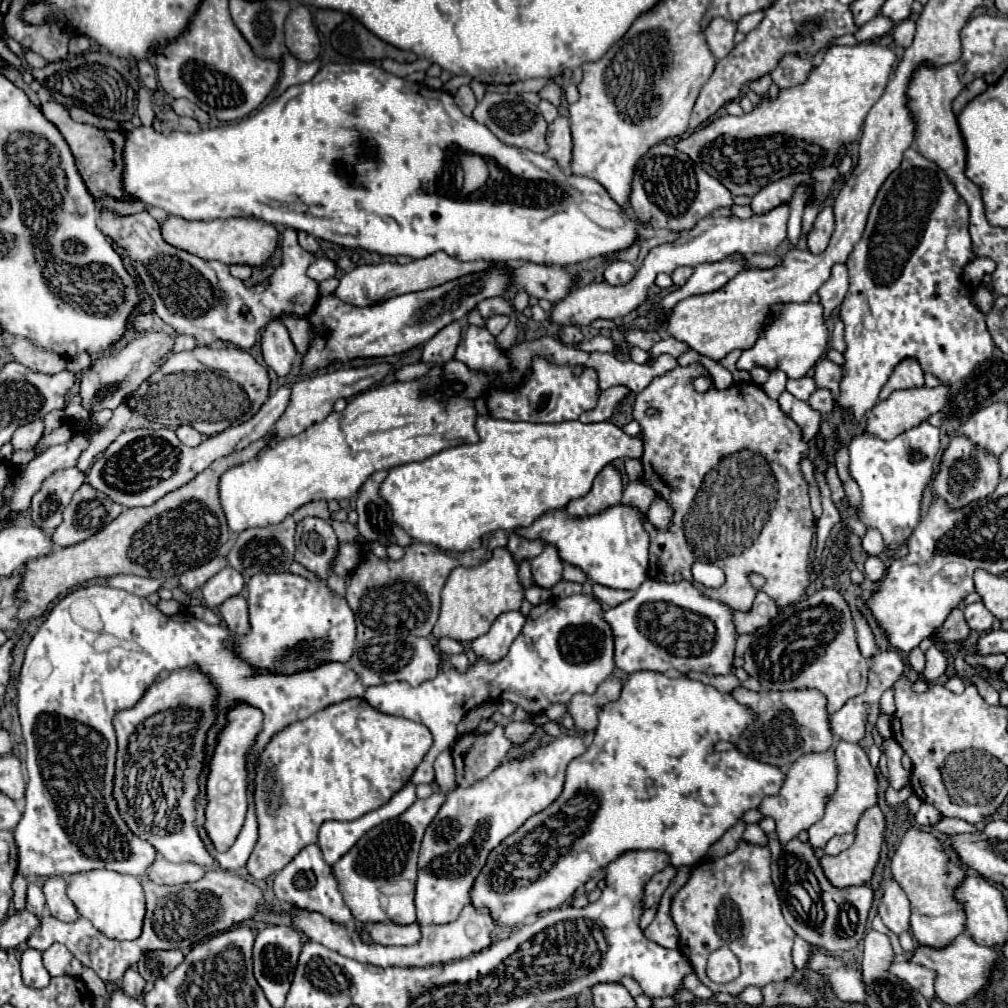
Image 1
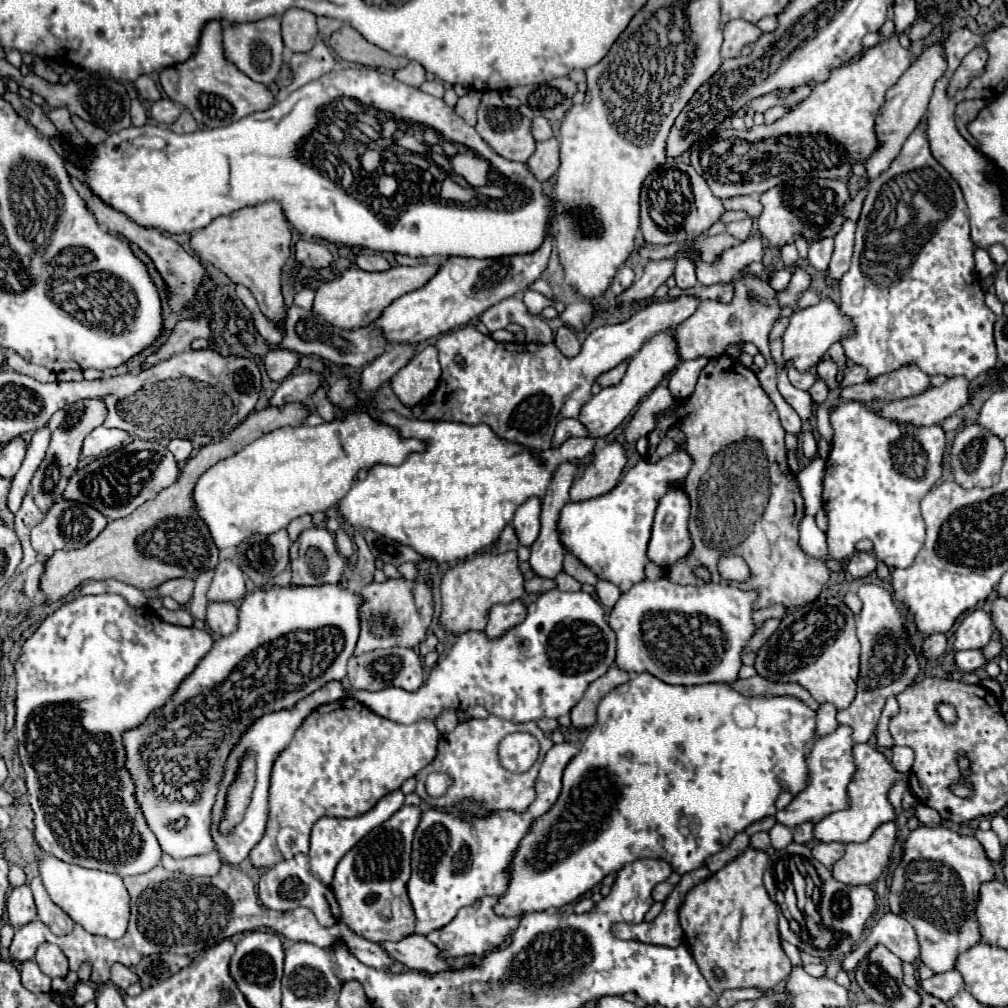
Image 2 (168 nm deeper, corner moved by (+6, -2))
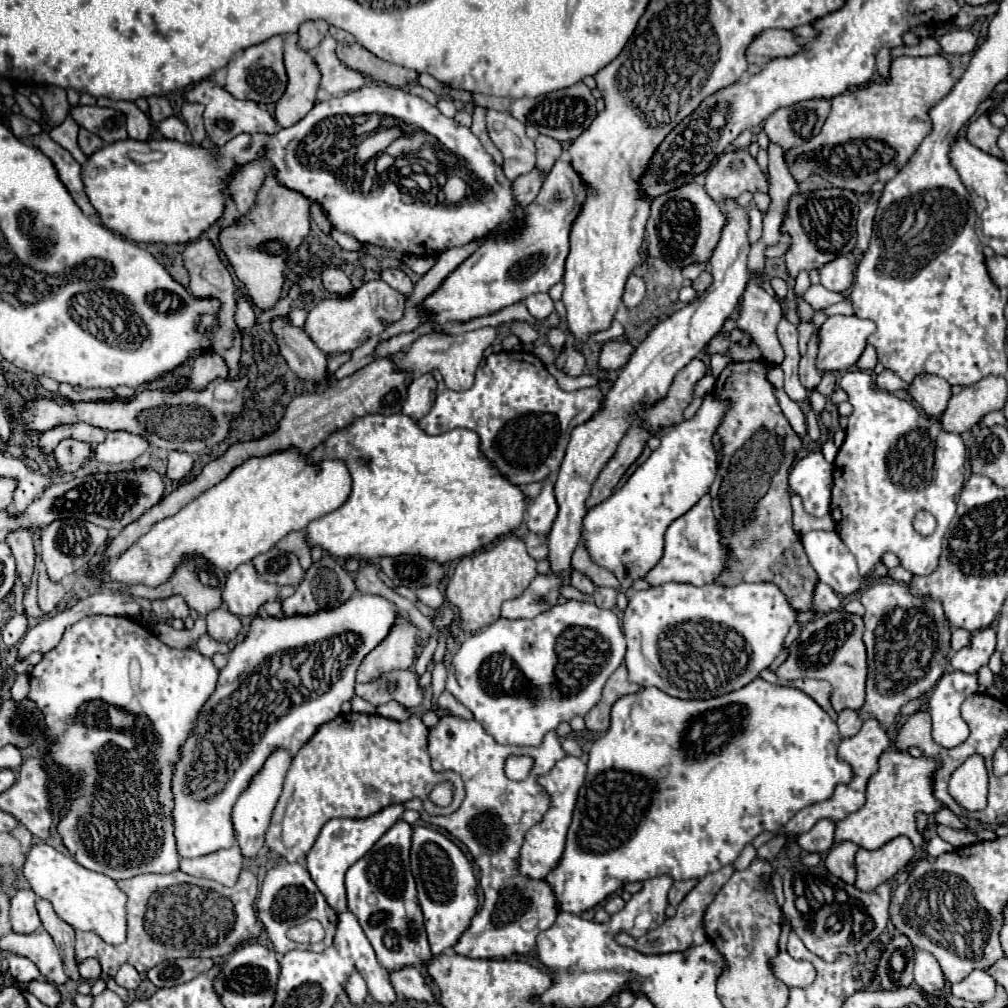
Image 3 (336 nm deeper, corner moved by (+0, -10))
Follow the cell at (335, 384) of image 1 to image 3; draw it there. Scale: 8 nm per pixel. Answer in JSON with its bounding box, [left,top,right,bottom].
[393,327,495,391]

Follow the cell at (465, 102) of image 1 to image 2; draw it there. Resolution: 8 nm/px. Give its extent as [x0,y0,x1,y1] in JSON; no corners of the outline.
[455,91,481,127]

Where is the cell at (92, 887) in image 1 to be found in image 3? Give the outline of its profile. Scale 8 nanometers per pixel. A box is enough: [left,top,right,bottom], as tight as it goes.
[23,843,127,945]

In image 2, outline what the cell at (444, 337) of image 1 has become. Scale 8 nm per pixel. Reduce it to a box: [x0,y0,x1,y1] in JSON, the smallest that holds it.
[391,345,441,407]

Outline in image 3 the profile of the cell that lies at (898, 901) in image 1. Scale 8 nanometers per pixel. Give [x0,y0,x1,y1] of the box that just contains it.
[913,947,945,995]

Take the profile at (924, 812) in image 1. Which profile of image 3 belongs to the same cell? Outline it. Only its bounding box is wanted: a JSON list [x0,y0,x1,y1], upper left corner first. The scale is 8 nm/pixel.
[937,825,977,847]

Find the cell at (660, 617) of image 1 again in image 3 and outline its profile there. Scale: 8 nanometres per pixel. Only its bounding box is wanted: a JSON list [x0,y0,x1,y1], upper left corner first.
[623,583,797,699]

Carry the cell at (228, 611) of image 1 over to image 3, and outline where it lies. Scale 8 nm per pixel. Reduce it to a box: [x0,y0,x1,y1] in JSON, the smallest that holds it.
[205,607,241,643]

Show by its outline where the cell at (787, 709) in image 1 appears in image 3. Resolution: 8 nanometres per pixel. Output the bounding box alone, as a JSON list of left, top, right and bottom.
[837,709,863,739]

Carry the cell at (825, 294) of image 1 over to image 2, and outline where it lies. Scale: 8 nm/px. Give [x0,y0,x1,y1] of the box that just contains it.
[829,221,855,281]

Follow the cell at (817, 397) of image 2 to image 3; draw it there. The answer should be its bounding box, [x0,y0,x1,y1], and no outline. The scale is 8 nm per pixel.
[817,373,835,397]

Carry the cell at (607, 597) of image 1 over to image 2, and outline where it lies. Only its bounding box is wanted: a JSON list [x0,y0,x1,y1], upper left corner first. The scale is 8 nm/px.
[595,579,621,609]

